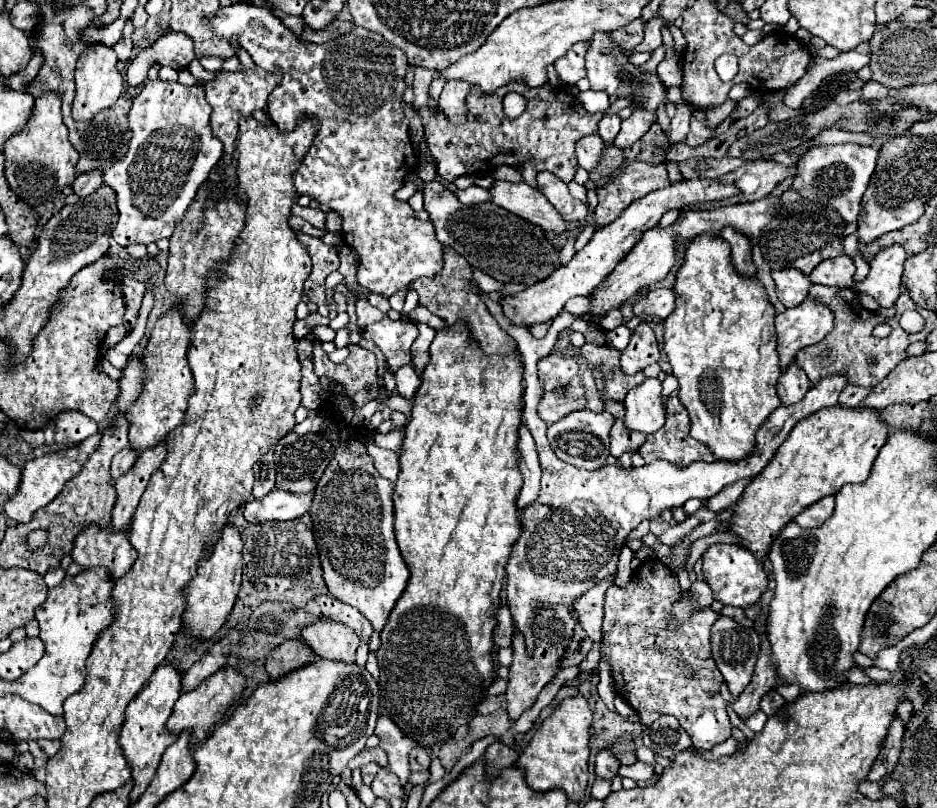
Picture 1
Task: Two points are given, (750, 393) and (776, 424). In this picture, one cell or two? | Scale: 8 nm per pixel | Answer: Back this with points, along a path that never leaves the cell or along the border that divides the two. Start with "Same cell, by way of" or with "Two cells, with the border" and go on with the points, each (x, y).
Two cells, with the border (738, 463), (749, 459), (749, 456), (753, 455), (757, 447), (756, 435), (758, 431), (763, 427), (767, 418), (782, 405)

